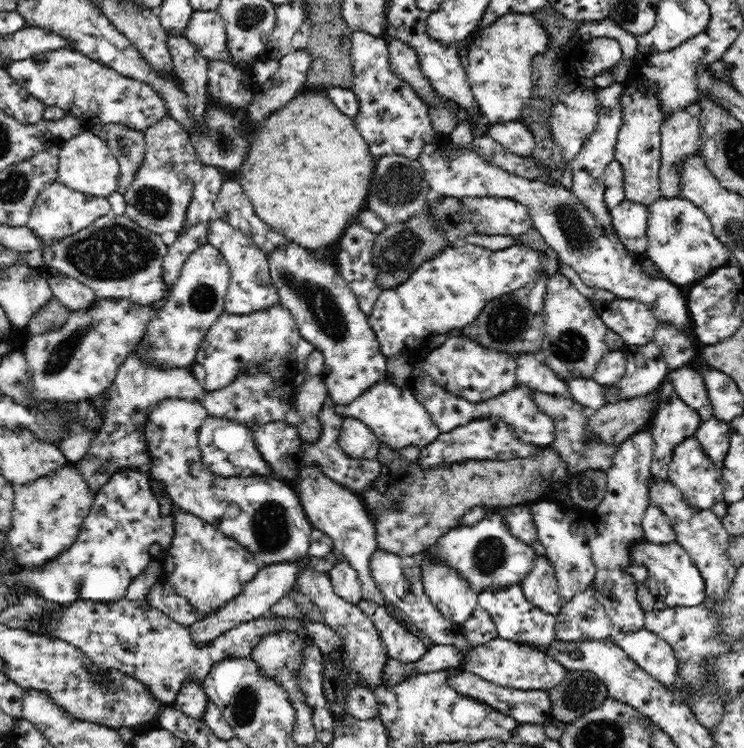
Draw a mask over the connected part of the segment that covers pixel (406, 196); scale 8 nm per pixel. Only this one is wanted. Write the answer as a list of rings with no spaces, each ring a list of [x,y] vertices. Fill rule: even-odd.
[[[399,154],[382,155],[376,163],[373,179],[369,186],[368,208],[382,219],[386,226],[374,240],[373,260],[376,268],[376,282],[384,290],[394,289],[406,282],[424,262],[440,254],[444,248],[455,246],[446,235],[434,225],[434,217],[424,211],[426,202],[442,200],[446,196],[430,194],[426,181],[425,167],[418,159],[413,160]]]

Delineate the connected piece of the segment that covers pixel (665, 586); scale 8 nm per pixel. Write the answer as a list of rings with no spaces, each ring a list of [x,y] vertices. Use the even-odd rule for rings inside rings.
[[[645,540],[630,549],[630,557],[635,564],[643,564],[648,569],[647,579],[644,581],[650,593],[668,607],[694,607],[706,601],[706,581],[702,578],[700,569],[692,561],[692,557],[677,542],[666,545],[656,545]]]

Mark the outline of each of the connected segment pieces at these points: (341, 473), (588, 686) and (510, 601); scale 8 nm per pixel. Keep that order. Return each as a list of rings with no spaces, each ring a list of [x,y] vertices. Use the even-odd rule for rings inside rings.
[[[328,394],[326,400],[324,400],[324,406],[322,406],[322,412],[320,412],[320,416],[318,416],[320,423],[322,423],[322,434],[320,434],[318,442],[314,442],[314,444],[300,438],[299,459],[302,467],[308,466],[308,464],[315,464],[315,466],[321,468],[324,474],[332,478],[332,481],[344,485],[346,489],[358,495],[368,493],[368,490],[373,488],[375,481],[380,478],[383,472],[383,465],[376,459],[374,459],[374,461],[363,461],[358,458],[348,458],[348,456],[344,454],[344,451],[338,446],[338,437],[344,418],[337,413],[337,408],[338,406]]]
[[[568,671],[566,676],[548,689],[553,703],[553,720],[573,723],[577,718],[600,706],[609,696],[606,683],[590,671]]]
[[[514,583],[507,588],[493,592],[480,592],[478,603],[494,619],[498,636],[504,640],[523,645],[529,644],[537,651],[544,651],[548,650],[557,638],[554,628],[557,625],[555,616],[541,610],[540,607],[534,607],[534,604],[529,602],[525,591],[522,590],[521,583]]]

